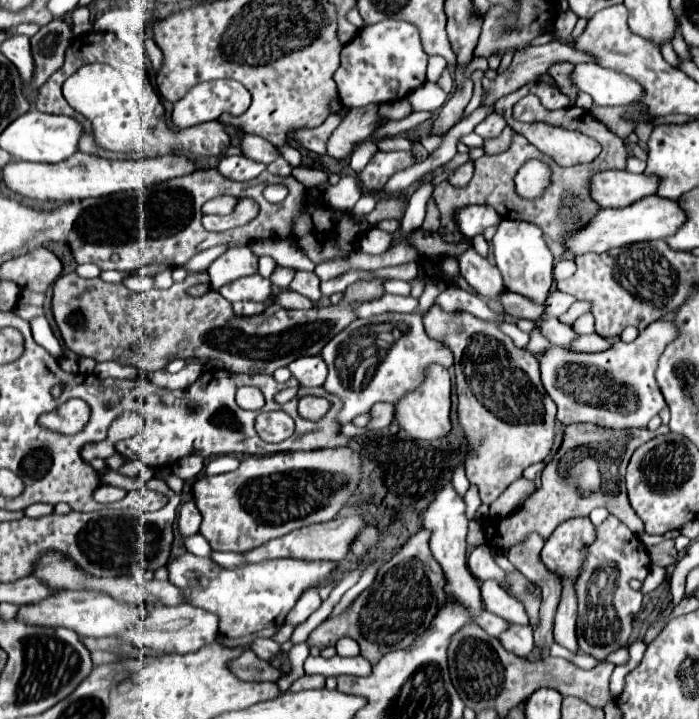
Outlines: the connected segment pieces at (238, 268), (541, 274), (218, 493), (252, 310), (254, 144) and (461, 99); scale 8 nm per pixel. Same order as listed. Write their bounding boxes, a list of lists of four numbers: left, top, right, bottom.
[[208,246,258,290],[492,221,554,302],[192,448,364,552],[232,302,266,316],[242,136,280,164],[432,82,472,134]]

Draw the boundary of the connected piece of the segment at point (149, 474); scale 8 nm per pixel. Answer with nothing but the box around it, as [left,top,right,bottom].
[118,460,154,482]

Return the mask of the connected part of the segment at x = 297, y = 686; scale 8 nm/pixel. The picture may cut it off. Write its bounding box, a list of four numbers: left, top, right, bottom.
[290,676,324,692]

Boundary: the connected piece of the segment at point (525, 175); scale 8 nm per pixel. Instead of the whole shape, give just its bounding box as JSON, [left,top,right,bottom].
[514,159,552,200]

